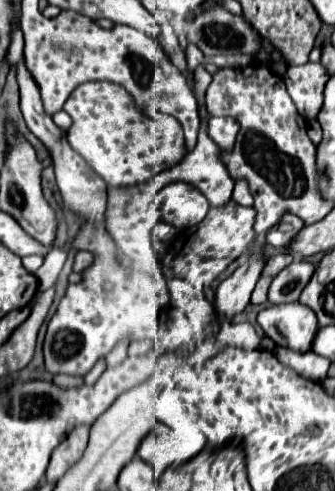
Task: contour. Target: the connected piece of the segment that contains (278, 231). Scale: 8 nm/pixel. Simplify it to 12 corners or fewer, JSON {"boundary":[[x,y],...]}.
{"boundary":[[283,217],[267,233],[275,249],[289,247],[305,227],[299,217]]}

